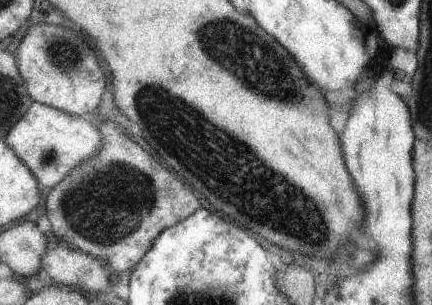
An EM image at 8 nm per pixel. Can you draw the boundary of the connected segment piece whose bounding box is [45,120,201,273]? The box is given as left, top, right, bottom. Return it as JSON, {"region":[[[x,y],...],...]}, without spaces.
{"region":[[[101,122],[102,150],[87,163],[80,165],[71,175],[51,190],[45,203],[46,215],[51,222],[52,233],[57,241],[65,242],[92,256],[98,257],[112,270],[127,272],[138,267],[139,262],[154,248],[154,241],[170,227],[176,226],[201,208],[195,192],[179,180],[171,170],[157,164],[153,154],[133,142],[115,124]]]}

